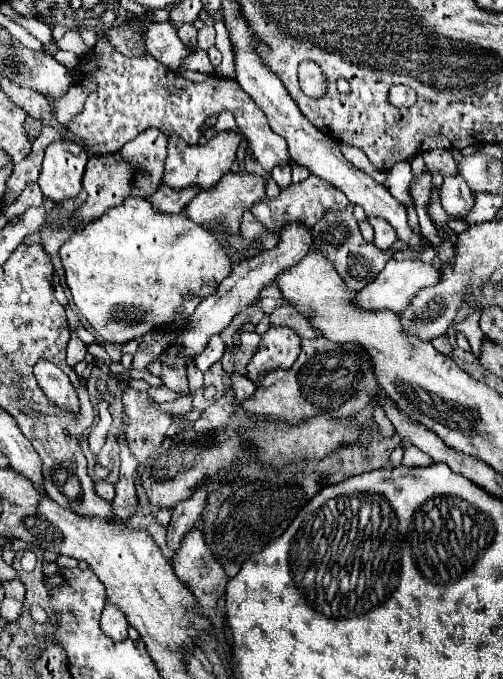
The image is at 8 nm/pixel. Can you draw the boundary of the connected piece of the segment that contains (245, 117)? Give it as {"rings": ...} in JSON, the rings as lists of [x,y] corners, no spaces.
{"rings":[[[105,32],[97,34],[93,54],[81,58],[81,64],[75,66],[75,76],[79,82],[95,80],[97,90],[89,92],[83,112],[77,114],[67,128],[75,136],[75,142],[95,156],[117,154],[129,140],[147,128],[157,128],[167,138],[175,134],[191,146],[199,144],[199,136],[209,126],[209,120],[227,110],[235,116],[239,132],[249,142],[249,152],[267,172],[271,172],[275,166],[293,164],[283,138],[279,138],[279,134],[267,126],[265,114],[255,106],[255,102],[251,102],[251,98],[247,98],[239,82],[231,78],[213,74],[201,84],[191,82],[167,70],[161,62],[151,58],[151,54],[135,58],[123,56],[113,48]]]}

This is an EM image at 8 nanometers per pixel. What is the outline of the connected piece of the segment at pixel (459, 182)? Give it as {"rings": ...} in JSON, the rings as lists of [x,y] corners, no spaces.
{"rings":[[[449,176],[441,186],[441,204],[449,218],[465,222],[465,216],[473,210],[475,196],[469,190],[467,182],[463,182],[463,178]]]}

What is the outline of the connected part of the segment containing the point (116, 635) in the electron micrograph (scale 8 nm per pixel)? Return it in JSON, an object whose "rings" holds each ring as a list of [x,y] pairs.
{"rings":[[[105,606],[101,616],[101,630],[113,640],[123,642],[127,638],[127,620],[123,618],[121,610],[115,610],[115,606]]]}

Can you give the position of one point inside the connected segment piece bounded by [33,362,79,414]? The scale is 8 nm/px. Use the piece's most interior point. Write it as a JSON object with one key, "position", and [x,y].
{"position":[55,384]}

